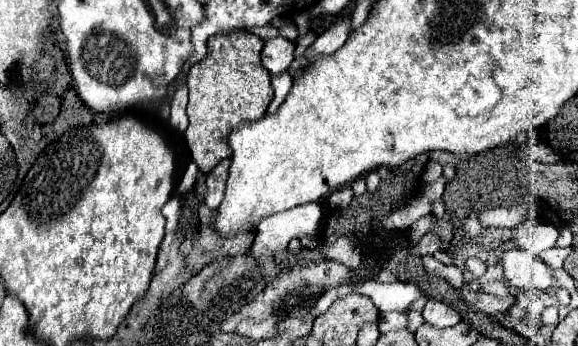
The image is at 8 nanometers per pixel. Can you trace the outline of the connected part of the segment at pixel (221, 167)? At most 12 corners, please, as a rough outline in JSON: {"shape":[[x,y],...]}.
{"shape":[[229,160],[207,174],[205,204],[215,210],[223,200]]}

